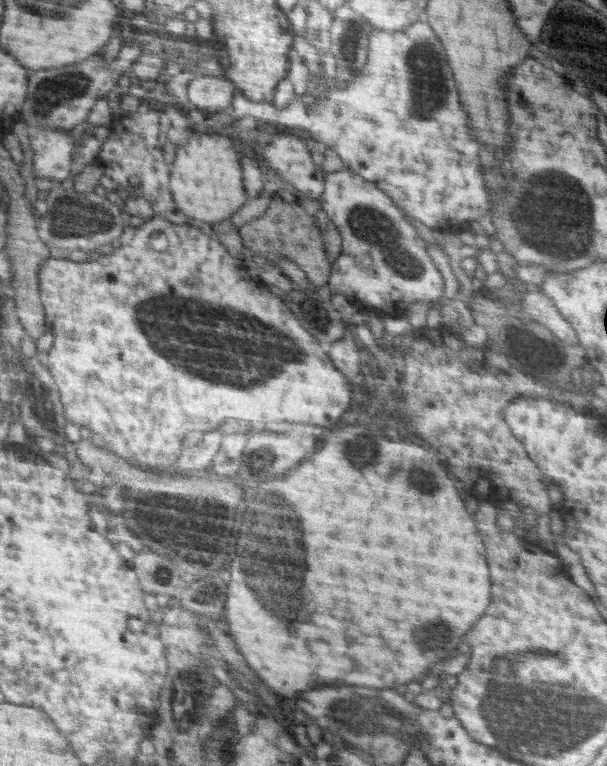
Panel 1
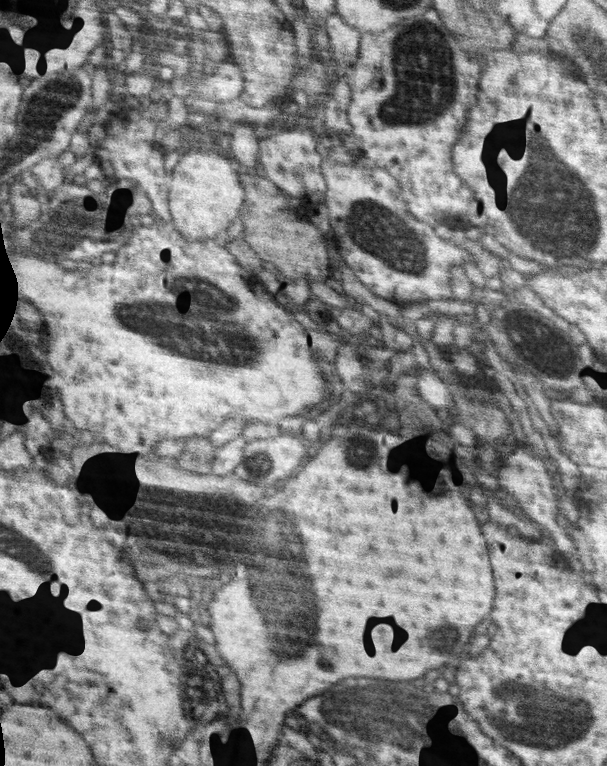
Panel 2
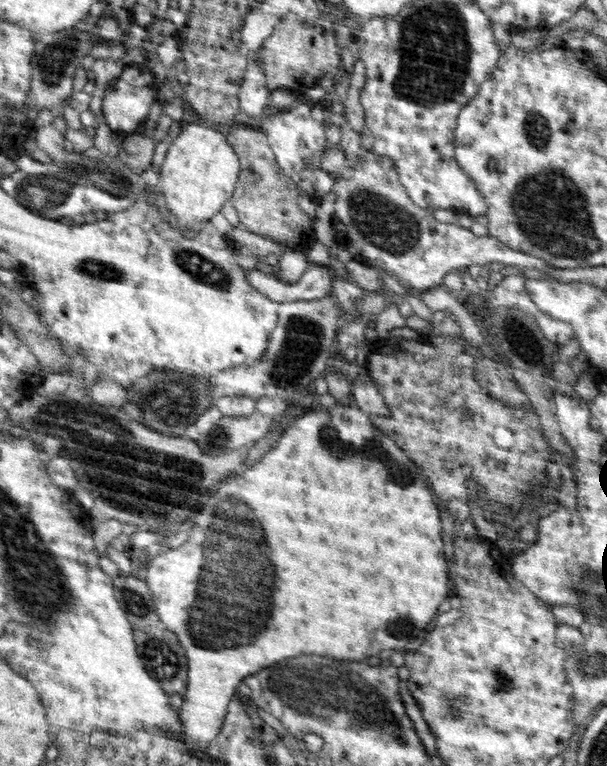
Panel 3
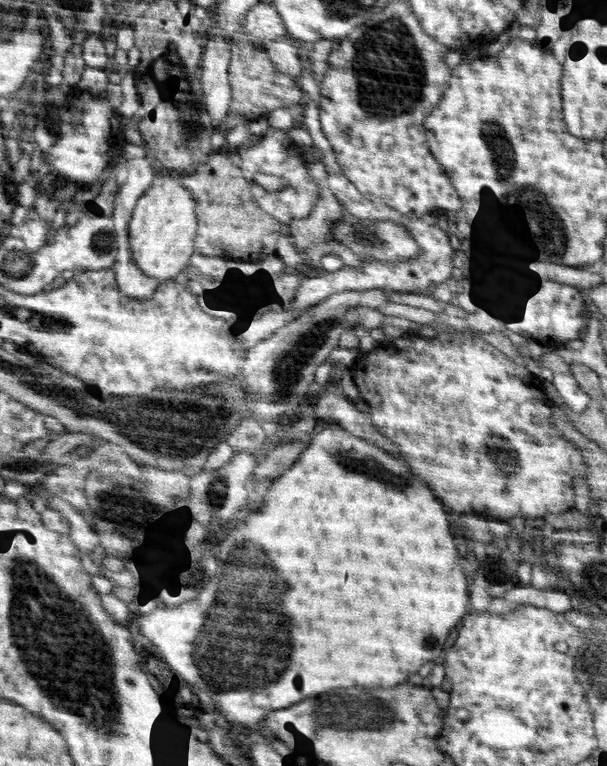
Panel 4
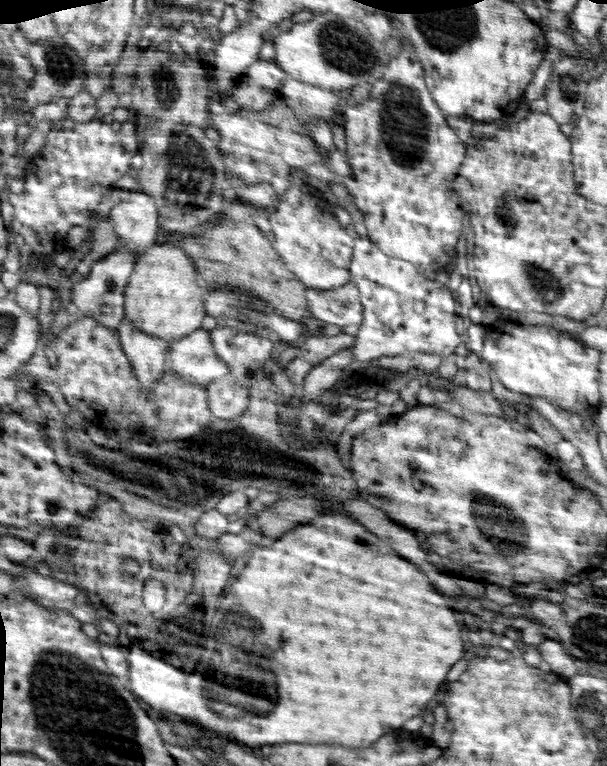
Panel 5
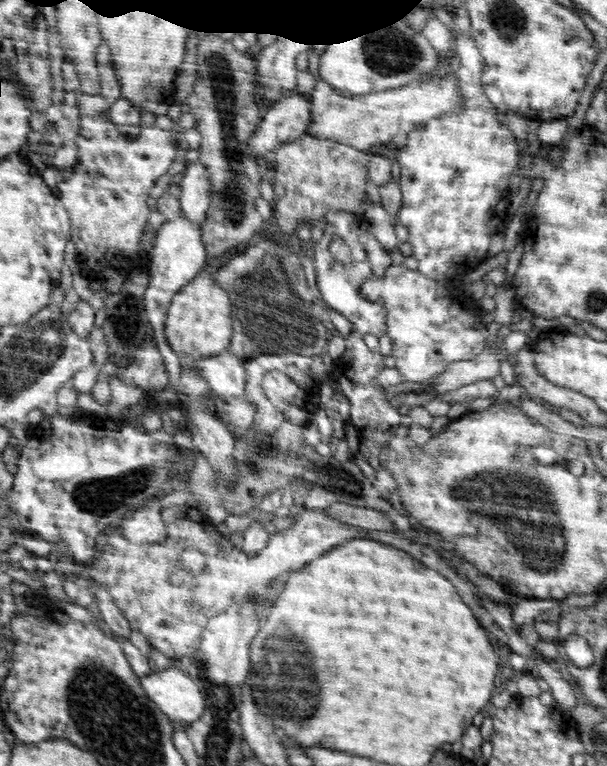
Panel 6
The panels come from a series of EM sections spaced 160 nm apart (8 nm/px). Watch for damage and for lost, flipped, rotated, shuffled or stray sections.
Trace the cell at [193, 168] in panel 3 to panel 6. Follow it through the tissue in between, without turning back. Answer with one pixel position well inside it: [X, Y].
[201, 322]

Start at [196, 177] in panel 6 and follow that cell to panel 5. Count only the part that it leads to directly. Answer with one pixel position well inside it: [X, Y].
[135, 219]

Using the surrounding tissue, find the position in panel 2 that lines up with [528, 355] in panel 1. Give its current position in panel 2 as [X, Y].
[532, 347]

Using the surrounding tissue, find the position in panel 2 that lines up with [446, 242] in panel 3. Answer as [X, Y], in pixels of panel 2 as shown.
[454, 255]

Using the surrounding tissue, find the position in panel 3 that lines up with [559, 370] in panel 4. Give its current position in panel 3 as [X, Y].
[565, 379]

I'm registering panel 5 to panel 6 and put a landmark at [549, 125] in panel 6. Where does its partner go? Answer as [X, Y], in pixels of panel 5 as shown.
[490, 130]

